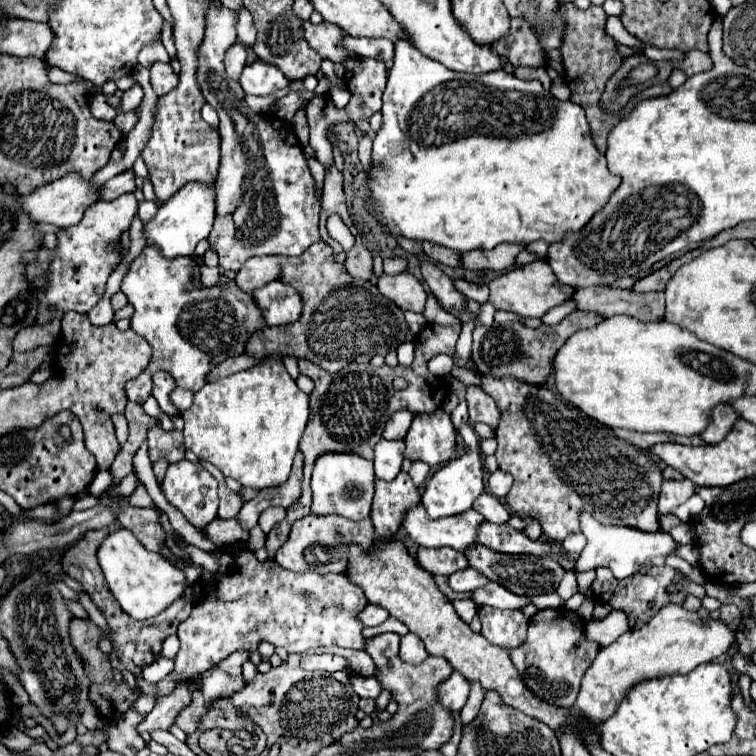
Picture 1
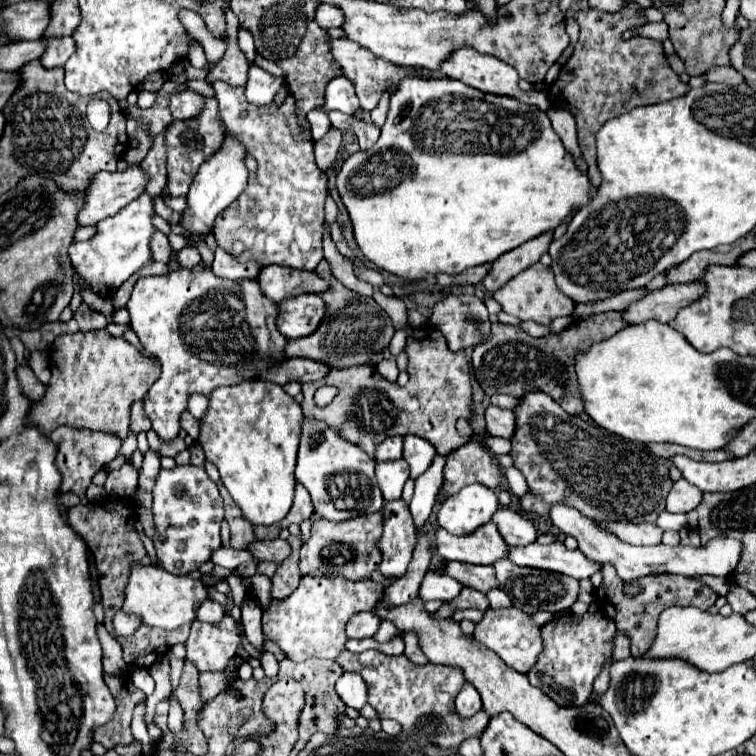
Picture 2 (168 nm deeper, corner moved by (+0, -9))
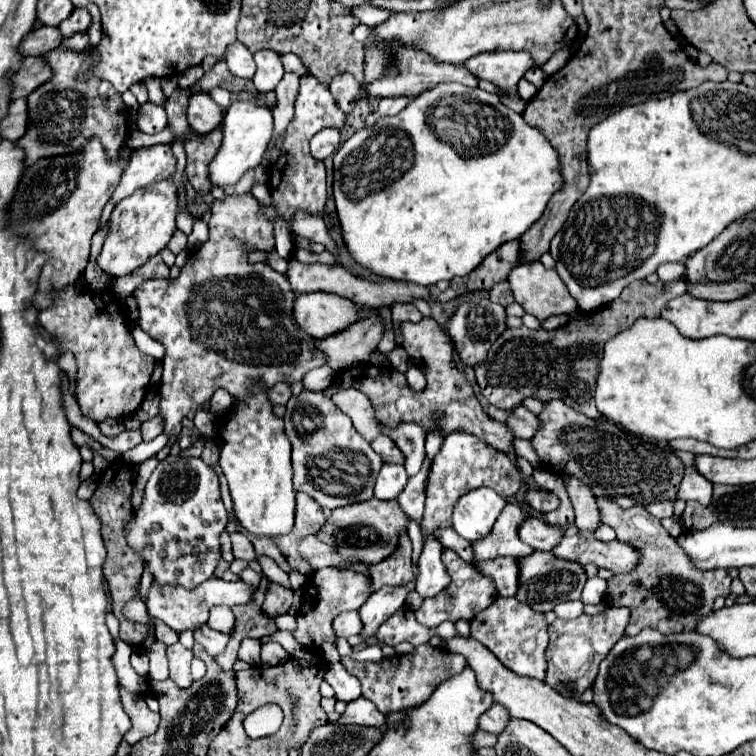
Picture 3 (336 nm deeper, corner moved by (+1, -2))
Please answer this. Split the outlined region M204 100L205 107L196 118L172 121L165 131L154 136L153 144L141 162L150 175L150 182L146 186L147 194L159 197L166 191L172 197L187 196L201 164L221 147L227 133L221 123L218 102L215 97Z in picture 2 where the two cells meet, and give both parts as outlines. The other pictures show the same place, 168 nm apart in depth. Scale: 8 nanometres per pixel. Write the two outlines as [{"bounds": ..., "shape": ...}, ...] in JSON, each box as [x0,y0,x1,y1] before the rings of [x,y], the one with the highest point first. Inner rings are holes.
[{"bounds":[164,98,227,197],"shape":[[[204,98],[204,100],[205,107],[196,118],[172,121],[166,126],[165,143],[168,177],[164,191],[172,197],[187,196],[201,164],[208,160],[212,154],[215,154],[227,134],[221,123],[216,98]]]},{"bounds":[141,131,168,197],"shape":[[[162,131],[154,136],[153,144],[141,162],[144,170],[150,175],[146,193],[153,197],[163,194],[168,177],[165,135],[166,131]]]}]

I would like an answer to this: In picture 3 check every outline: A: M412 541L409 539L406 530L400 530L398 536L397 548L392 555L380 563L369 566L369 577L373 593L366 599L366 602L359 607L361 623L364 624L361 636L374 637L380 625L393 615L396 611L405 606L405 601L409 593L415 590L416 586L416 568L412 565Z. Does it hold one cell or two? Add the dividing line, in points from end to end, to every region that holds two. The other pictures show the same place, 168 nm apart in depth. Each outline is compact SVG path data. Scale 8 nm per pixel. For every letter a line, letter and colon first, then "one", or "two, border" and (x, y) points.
A: two, border (415, 574), (405, 585), (385, 585), (373, 591)

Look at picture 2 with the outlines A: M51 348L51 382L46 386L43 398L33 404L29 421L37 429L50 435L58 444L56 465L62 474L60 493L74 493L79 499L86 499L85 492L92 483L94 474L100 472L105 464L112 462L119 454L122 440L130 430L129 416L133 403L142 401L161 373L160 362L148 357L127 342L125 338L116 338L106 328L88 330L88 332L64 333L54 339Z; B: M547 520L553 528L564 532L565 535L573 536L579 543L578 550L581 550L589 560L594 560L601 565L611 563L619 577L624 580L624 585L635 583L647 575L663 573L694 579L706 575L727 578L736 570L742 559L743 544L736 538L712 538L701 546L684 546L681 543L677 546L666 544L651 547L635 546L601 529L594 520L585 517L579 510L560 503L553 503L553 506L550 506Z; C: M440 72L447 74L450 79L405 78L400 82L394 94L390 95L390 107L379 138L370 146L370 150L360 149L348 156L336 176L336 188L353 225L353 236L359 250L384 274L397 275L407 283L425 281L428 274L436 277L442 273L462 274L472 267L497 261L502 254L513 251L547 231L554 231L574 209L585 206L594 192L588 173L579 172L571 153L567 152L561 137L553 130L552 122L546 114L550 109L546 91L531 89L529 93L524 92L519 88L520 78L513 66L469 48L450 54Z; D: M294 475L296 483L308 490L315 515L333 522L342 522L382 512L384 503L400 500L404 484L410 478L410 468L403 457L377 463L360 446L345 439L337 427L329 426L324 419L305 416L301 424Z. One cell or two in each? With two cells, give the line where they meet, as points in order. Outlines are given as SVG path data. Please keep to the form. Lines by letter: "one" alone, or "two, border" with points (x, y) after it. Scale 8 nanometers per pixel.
A: two, border (50, 435), (59, 425), (68, 425), (77, 429), (86, 428), (111, 431), (121, 441)
B: one
C: two, border (450, 79), (458, 79), (485, 93), (508, 96), (545, 113)
D: two, border (378, 463), (375, 467), (376, 484), (386, 501)

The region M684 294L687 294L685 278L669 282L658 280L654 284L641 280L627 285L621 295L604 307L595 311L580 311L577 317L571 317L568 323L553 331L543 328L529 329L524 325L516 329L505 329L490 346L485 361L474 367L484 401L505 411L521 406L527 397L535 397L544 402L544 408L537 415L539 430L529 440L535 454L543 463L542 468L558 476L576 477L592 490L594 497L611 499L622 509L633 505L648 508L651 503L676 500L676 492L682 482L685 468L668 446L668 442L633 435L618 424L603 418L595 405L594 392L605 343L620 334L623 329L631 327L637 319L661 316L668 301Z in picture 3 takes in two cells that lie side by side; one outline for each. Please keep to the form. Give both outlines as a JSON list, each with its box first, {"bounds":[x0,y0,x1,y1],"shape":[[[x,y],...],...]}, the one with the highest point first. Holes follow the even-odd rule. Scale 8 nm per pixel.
[{"bounds":[474,278,687,419],"shape":[[[678,278],[669,282],[658,280],[657,283],[647,283],[645,280],[637,281],[627,285],[614,301],[607,303],[595,311],[579,312],[577,317],[571,317],[565,325],[558,329],[529,329],[522,325],[518,328],[507,328],[501,333],[488,350],[487,358],[474,367],[475,377],[480,386],[481,395],[486,403],[492,404],[505,411],[521,406],[523,400],[535,397],[541,402],[548,402],[552,399],[561,399],[562,402],[576,412],[591,419],[601,418],[601,413],[595,405],[594,392],[596,375],[602,358],[605,343],[611,337],[620,334],[620,331],[631,327],[637,319],[655,318],[661,316],[663,307],[668,301],[675,297],[687,294],[685,278]]]},{"bounds":[529,399,685,509],"shape":[[[552,399],[543,404],[544,408],[537,415],[539,430],[529,440],[535,454],[543,463],[543,469],[558,476],[576,477],[592,490],[594,497],[611,499],[622,509],[628,509],[633,505],[648,508],[651,503],[676,500],[676,492],[682,482],[685,468],[668,446],[668,442],[633,435],[632,432],[603,417],[591,419],[566,406],[561,399]]]}]

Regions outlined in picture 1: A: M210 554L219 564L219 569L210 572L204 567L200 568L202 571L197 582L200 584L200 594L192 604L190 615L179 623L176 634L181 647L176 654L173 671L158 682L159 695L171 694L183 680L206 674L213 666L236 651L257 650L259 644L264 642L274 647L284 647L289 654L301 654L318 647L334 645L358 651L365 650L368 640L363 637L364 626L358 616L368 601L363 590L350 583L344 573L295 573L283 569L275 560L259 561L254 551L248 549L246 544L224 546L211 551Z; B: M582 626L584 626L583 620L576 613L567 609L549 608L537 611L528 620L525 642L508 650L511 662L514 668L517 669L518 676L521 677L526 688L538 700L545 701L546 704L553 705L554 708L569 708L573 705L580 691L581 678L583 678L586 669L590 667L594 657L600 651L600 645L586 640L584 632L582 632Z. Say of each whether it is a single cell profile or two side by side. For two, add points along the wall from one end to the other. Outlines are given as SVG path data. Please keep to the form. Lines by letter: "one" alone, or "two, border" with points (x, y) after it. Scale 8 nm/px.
A: one
B: one

